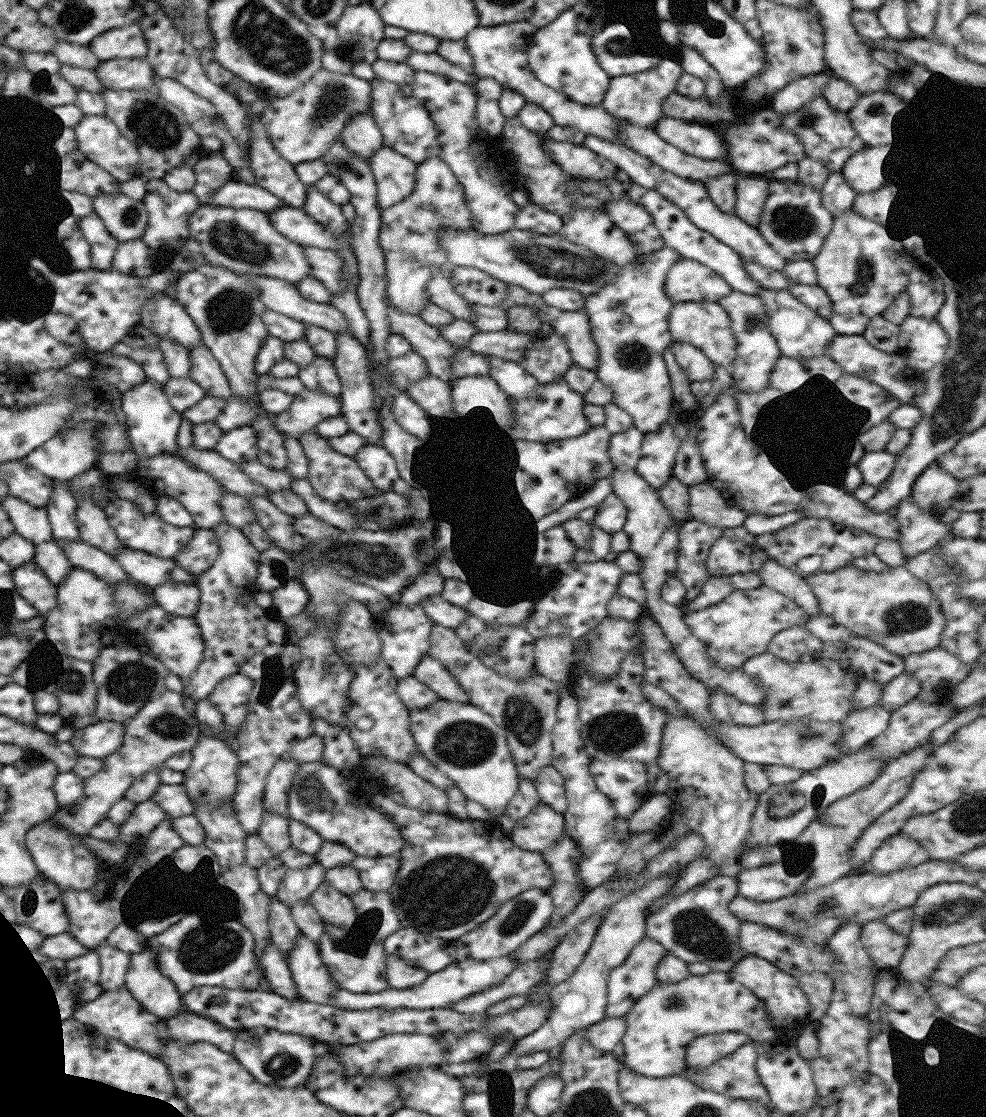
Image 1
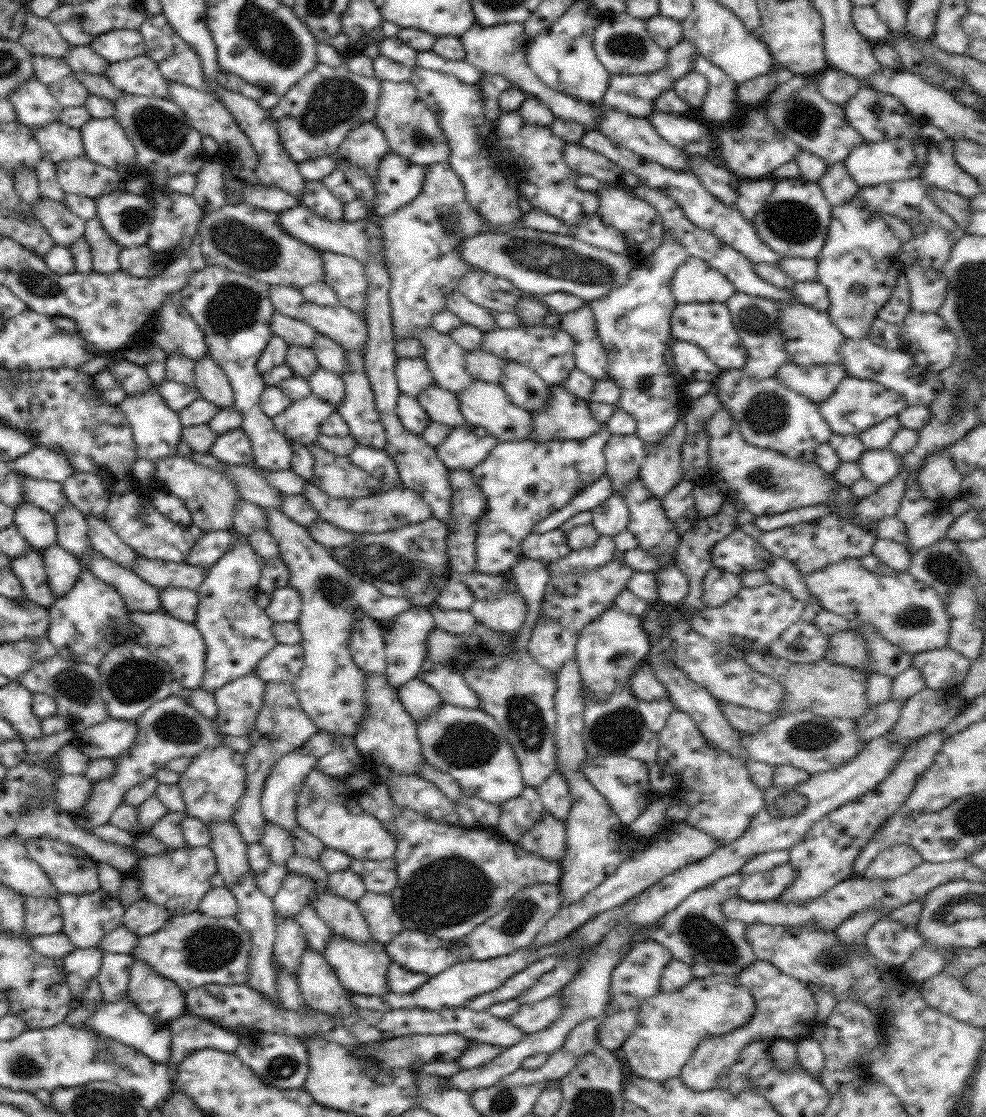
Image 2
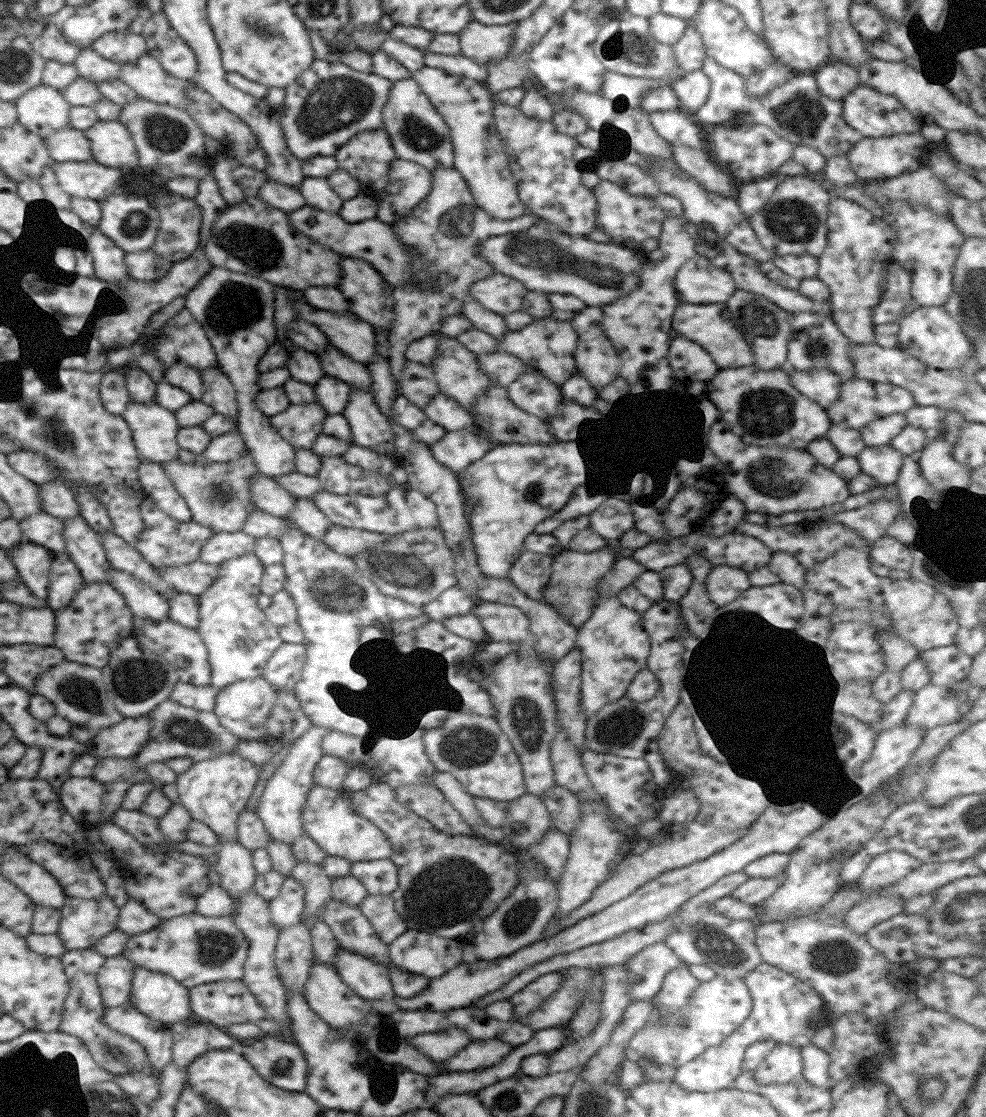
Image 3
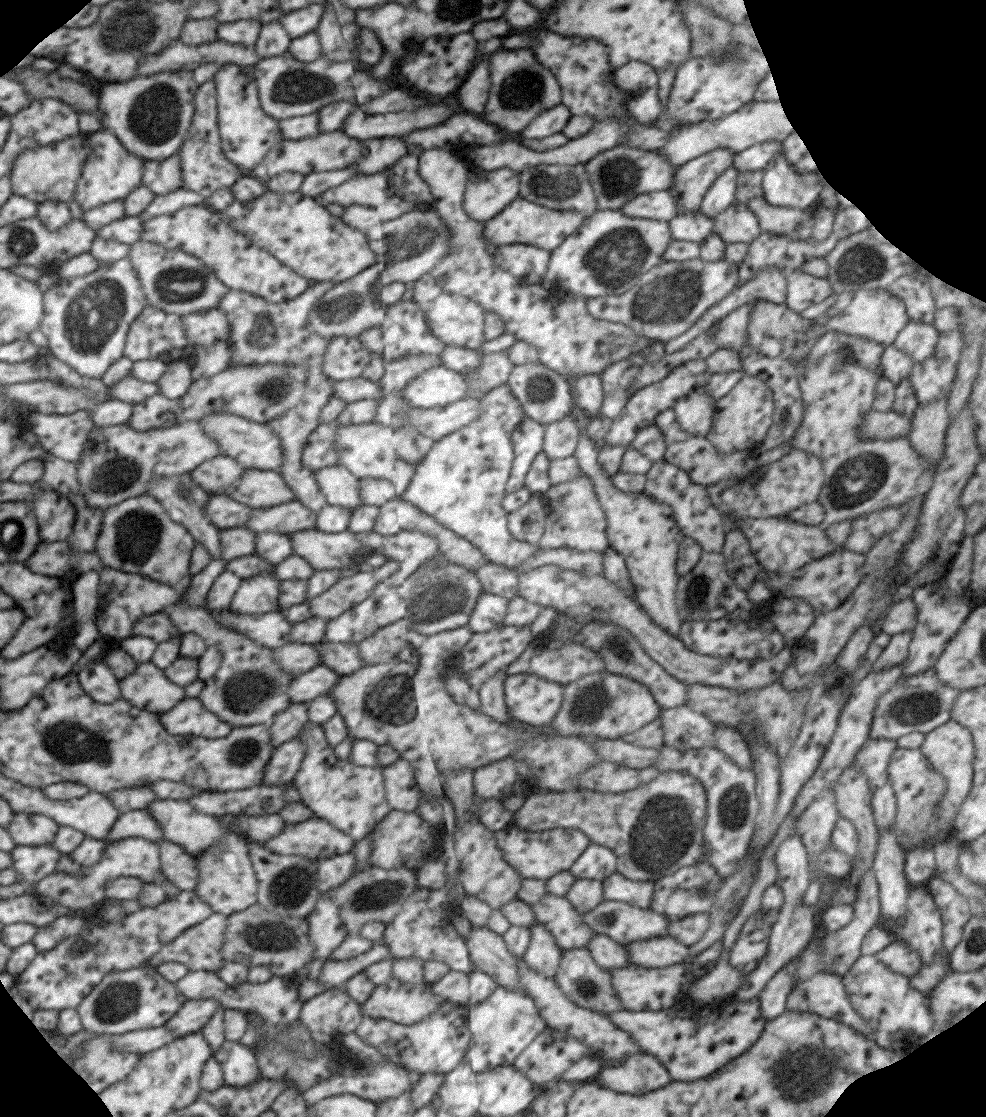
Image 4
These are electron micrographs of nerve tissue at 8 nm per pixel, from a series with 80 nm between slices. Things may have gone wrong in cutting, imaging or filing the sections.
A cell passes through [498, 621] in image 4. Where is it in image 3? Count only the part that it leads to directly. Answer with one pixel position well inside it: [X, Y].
[454, 603]

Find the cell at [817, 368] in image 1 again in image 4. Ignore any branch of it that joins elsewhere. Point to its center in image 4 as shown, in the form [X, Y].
[660, 205]

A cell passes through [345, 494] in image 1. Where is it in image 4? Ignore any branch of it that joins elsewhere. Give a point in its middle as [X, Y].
[353, 590]

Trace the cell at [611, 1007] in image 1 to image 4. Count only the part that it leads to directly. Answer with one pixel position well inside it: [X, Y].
[873, 759]

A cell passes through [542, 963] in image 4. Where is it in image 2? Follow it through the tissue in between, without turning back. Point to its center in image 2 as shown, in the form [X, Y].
[296, 892]

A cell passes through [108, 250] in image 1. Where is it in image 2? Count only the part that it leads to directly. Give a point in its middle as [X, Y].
[105, 251]

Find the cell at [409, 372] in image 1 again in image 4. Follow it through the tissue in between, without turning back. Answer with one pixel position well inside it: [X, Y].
[341, 487]

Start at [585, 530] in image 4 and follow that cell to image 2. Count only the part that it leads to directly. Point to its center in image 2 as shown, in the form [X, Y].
[595, 557]

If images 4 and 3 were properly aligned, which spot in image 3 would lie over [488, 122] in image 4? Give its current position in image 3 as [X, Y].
[748, 226]

